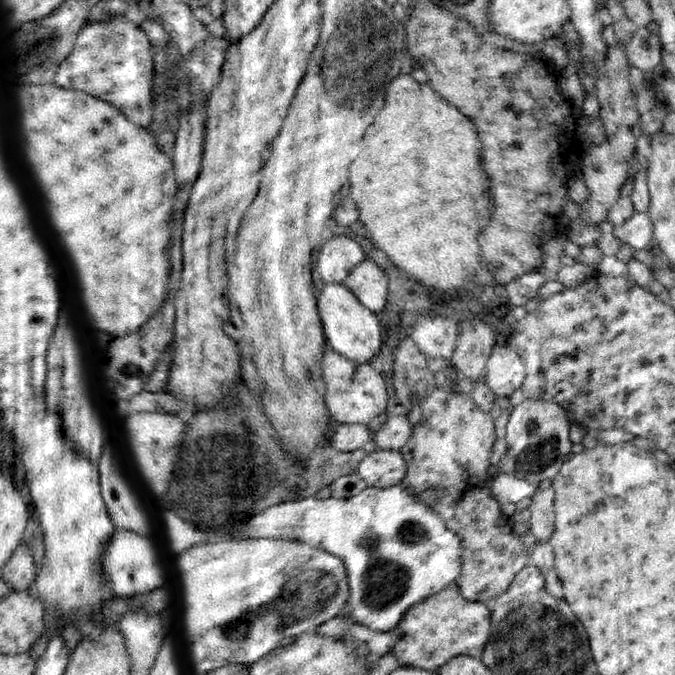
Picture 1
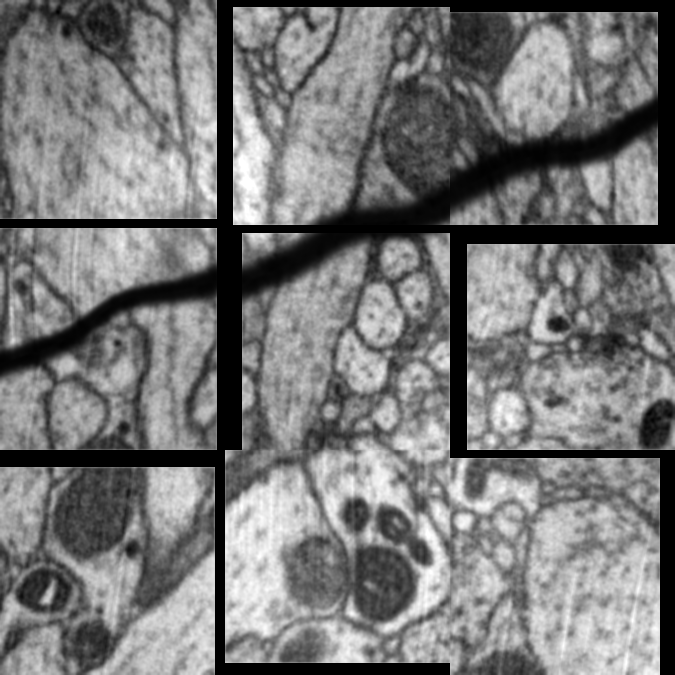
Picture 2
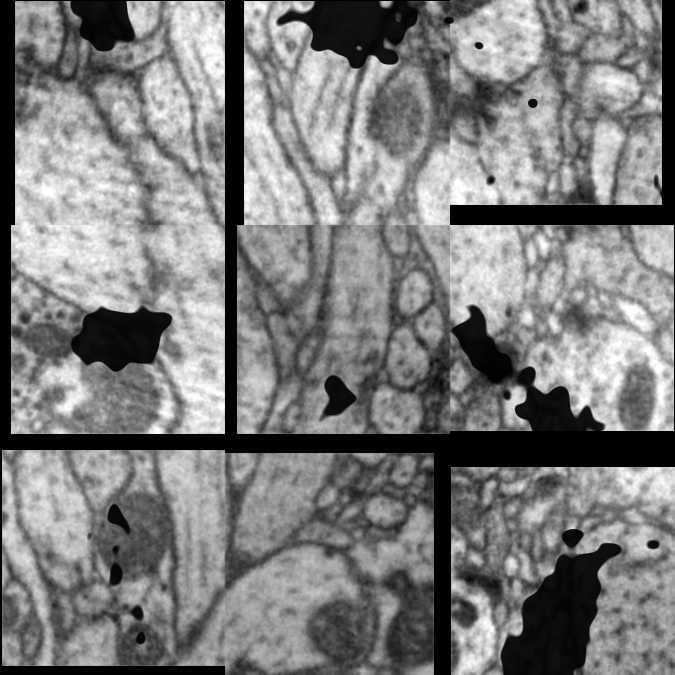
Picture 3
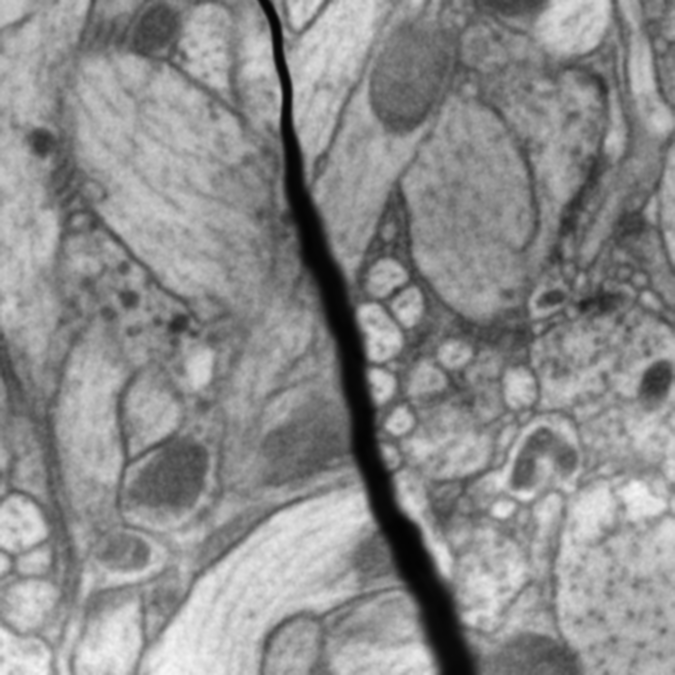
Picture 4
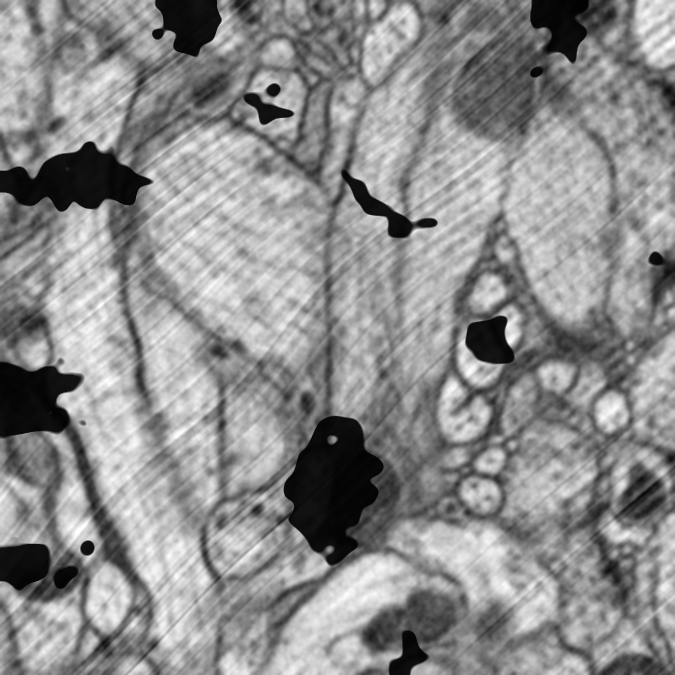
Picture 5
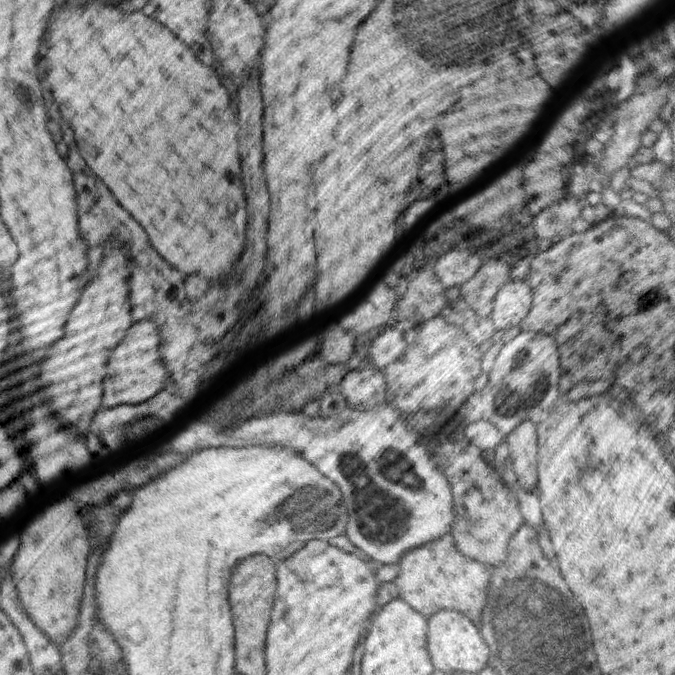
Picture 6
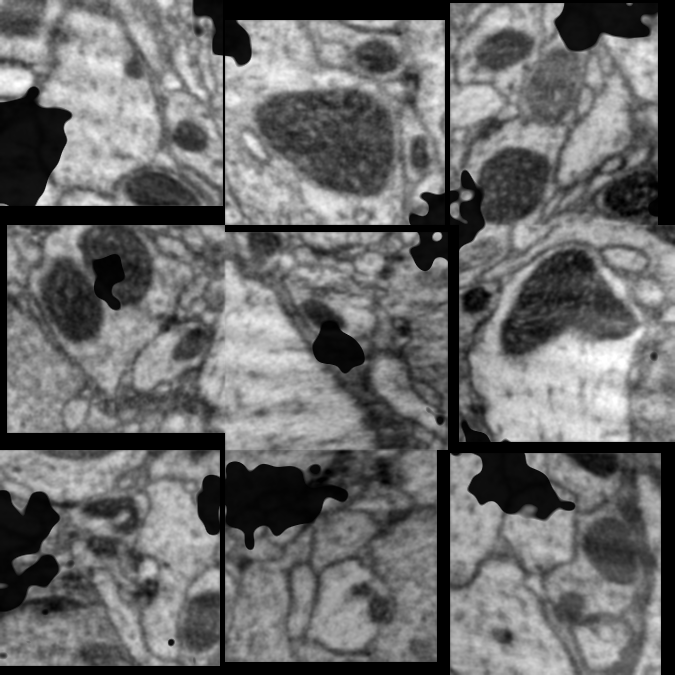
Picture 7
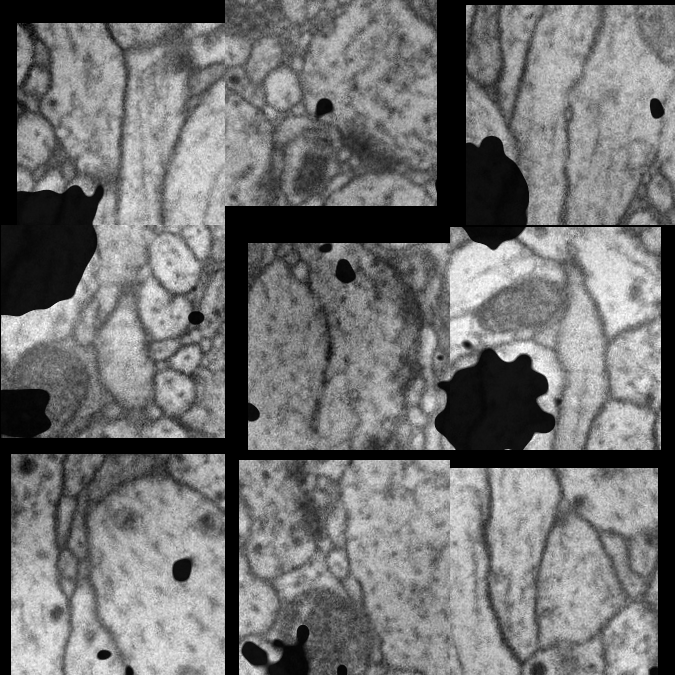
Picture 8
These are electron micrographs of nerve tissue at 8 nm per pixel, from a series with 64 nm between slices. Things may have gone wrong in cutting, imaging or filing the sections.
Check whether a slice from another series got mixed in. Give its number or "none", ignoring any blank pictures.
7

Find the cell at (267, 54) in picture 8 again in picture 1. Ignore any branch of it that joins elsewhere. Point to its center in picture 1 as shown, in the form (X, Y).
(477, 342)

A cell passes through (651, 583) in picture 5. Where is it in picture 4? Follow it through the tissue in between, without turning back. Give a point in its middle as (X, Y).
(548, 511)

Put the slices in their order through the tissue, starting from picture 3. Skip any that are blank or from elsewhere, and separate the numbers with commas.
3, 2, 4, 6, 1, 5, 8

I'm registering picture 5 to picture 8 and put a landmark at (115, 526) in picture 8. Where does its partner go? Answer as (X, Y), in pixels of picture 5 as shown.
(171, 173)

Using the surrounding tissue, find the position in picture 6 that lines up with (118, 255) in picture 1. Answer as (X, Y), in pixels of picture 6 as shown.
(204, 185)

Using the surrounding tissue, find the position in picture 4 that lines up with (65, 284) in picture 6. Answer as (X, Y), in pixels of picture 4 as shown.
(52, 329)

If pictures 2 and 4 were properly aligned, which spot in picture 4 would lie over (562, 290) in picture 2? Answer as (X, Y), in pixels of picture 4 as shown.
(560, 262)

